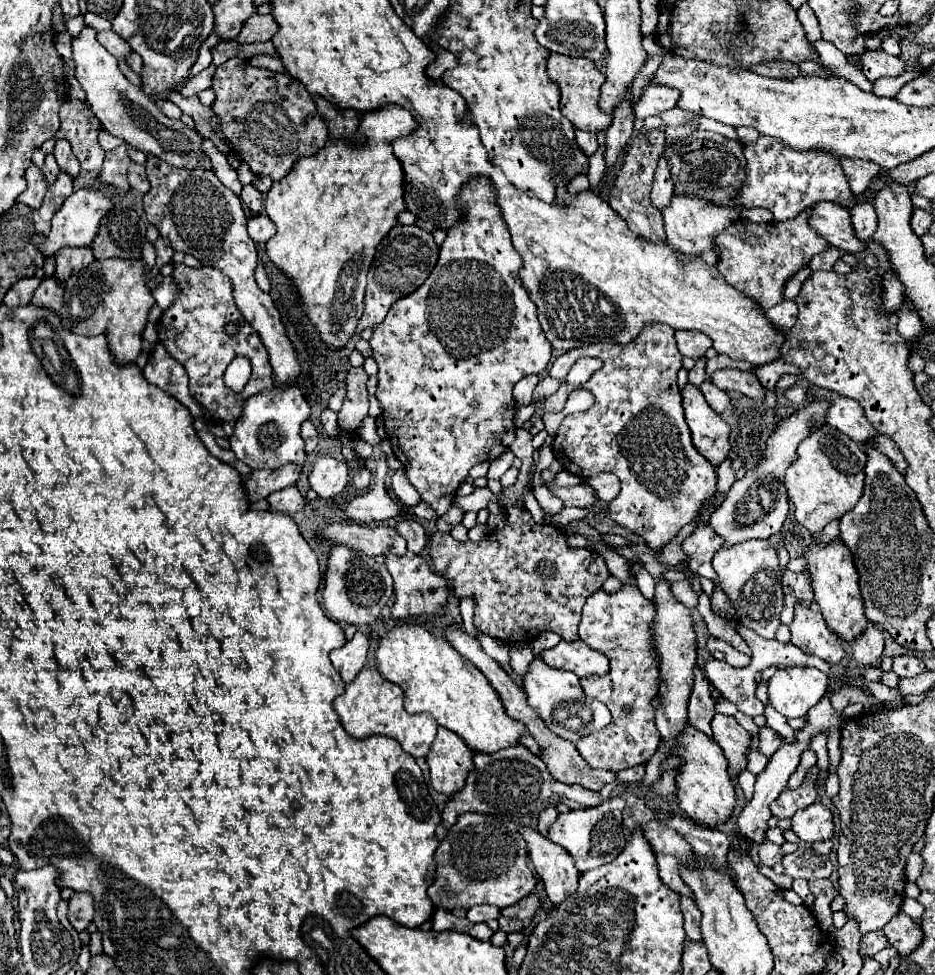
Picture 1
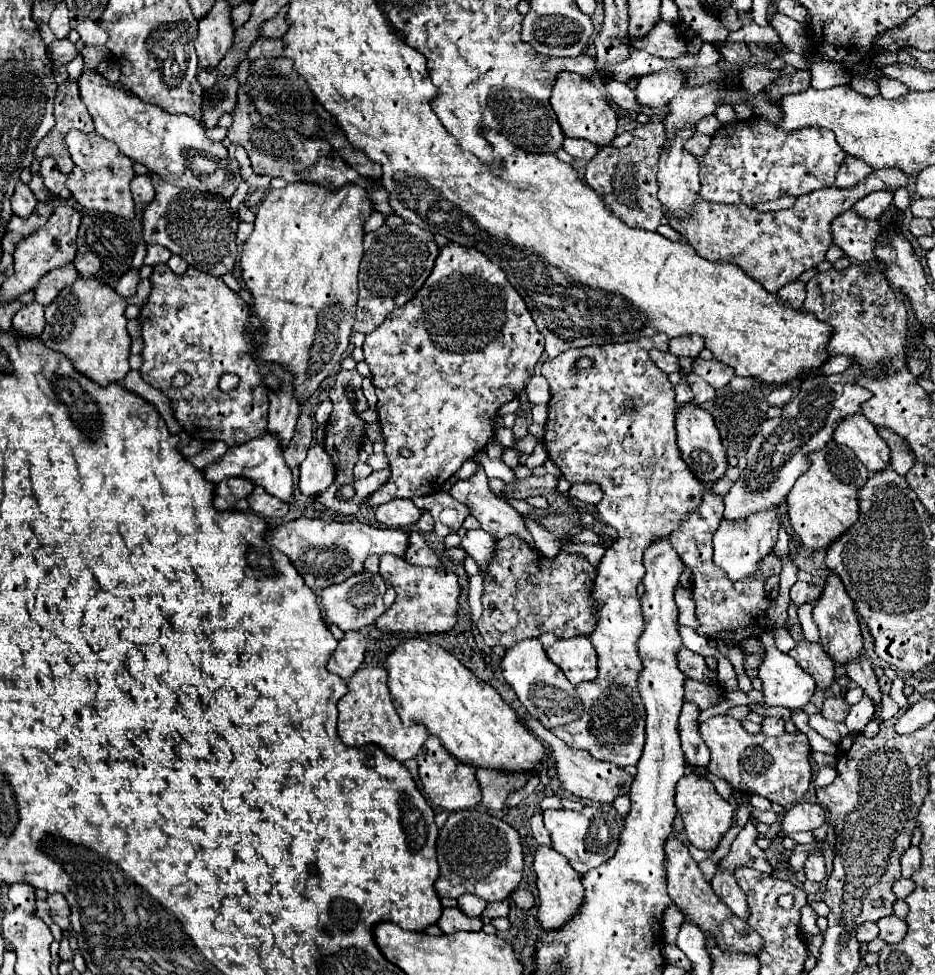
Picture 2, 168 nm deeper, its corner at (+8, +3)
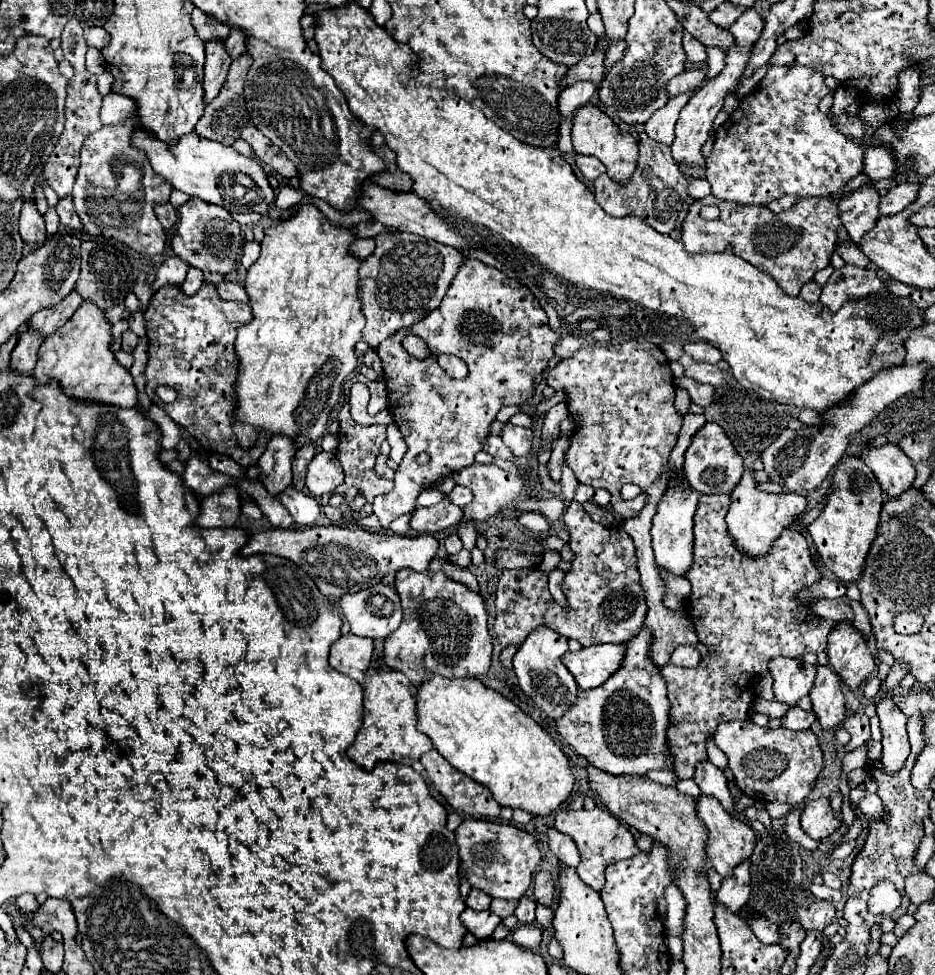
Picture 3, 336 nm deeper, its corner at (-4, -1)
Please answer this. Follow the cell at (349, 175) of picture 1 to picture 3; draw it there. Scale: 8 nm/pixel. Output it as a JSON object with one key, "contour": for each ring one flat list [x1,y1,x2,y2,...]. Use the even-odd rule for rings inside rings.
{"contour":[[314,204,298,206,298,212,282,222,274,222,262,240,260,258,248,270,244,288,254,318,238,328,234,342,238,358,238,378,234,382,234,438,240,448,252,448,260,434,288,436,296,448,316,442,328,432,330,412,340,400,342,382,354,372,358,356,354,344,364,328,364,314,358,300,360,260,348,254,354,232,334,228]]}

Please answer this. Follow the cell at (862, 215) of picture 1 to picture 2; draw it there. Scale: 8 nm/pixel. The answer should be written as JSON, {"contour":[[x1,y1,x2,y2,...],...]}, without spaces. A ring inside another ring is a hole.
{"contour":[[872,192,872,194,864,196,860,202,856,202,856,206,852,210,864,220,876,220,890,204,892,204,890,192]]}

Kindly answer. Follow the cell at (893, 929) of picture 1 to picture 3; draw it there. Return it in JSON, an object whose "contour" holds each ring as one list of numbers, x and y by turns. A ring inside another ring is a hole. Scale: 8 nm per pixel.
{"contour":[[904,914,904,916,900,916,898,920,896,920,896,928,894,928,894,934,900,938,900,936,904,936,910,928,912,928,912,924,914,924,914,916,910,916,910,914]]}

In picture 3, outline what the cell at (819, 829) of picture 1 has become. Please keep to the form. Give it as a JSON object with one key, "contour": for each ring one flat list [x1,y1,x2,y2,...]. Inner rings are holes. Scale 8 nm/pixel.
{"contour":[[828,796,812,800,804,806,802,830,808,836,812,836,814,840,822,840,822,838,832,836,840,828,840,824,842,824,842,820,834,814]]}

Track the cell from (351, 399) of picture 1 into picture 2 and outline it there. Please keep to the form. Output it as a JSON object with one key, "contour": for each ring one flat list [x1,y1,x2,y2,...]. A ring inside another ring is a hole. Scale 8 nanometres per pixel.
{"contour":[[342,372,342,374,338,374,336,386,332,386,332,388,328,390,328,396,330,396,332,404,334,404,334,410,332,410,328,422,326,422,324,450,328,450,330,458,332,458,332,462,334,462,334,466,336,466,336,480,334,480,334,484,332,484,324,494,318,496,318,500,320,500,326,508,332,508,332,510,338,510,338,512,346,512,346,514,358,512,358,510,360,510,360,502,362,502,364,498,368,498,372,492,376,492,376,490,386,482,386,480,354,480,354,476,352,476,352,468,354,468,354,464,358,462,358,450,360,450,362,436,368,434,368,436,372,438,372,442,382,440,382,432,378,422,369,424,362,422,362,420,358,418,358,412,364,412,364,410,368,408,368,402,366,402,366,398,364,398,362,390,360,390,360,380,358,380,358,378,362,380,362,376,358,376,358,374,354,374,354,372],[346,386,354,386,356,402,352,402,352,398,346,394],[346,484,352,484,354,490,356,490,356,494,354,494,354,498,340,500,340,498,336,496,336,492,338,492,342,486,346,486]]}

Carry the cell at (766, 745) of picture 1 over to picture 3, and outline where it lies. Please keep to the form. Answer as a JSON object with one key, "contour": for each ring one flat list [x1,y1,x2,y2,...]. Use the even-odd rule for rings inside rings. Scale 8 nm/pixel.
{"contour":[[792,706,788,714,782,718,782,726,788,726,792,730,804,730,810,728,810,724,812,724,812,712,806,712,798,706]]}

